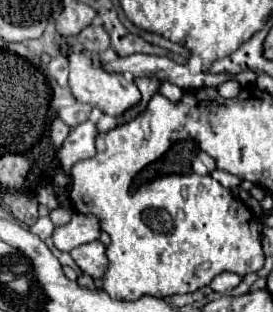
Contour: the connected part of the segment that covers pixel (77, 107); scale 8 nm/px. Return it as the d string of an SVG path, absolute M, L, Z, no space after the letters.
M75 103L75 105L71 105L71 107L65 107L65 109L61 109L59 111L59 117L67 123L67 125L79 125L79 123L83 123L83 121L87 121L89 119L89 115L91 115L91 105L87 105L87 103Z

